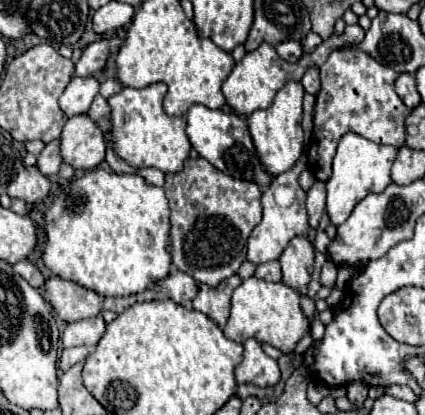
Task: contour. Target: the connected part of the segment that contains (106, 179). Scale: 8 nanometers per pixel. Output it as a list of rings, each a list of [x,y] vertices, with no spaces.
[[[93,168],[81,178],[73,178],[65,190],[61,190],[53,204],[45,210],[45,250],[43,264],[59,278],[71,280],[99,296],[131,296],[139,294],[171,270],[169,244],[169,204],[163,188],[149,186],[141,176],[123,176]]]

